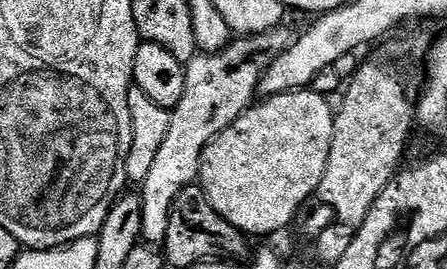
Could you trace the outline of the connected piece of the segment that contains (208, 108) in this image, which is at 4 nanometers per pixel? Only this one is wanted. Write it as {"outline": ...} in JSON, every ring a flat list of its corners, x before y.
{"outline":[[283,25,268,33,243,35,220,49,220,53,199,53,194,56,194,60,185,64,184,97,180,97,180,101,170,111,168,137,164,137,164,145,160,145,160,153,152,170,140,184,144,213,142,237,145,242,151,245,165,244,170,210,176,197,198,179,206,146,220,132,232,126,255,102,271,61,280,57,280,53,287,51,291,45,292,34,288,27]]}

